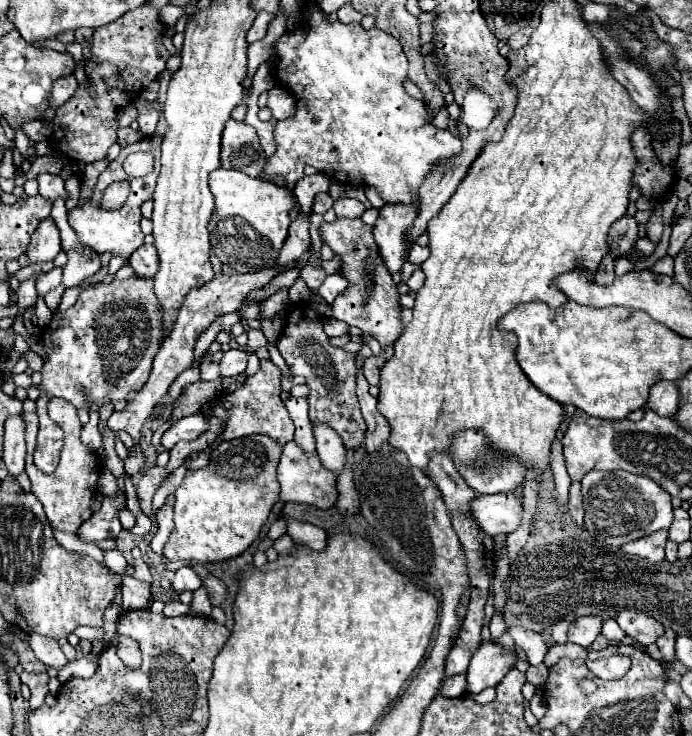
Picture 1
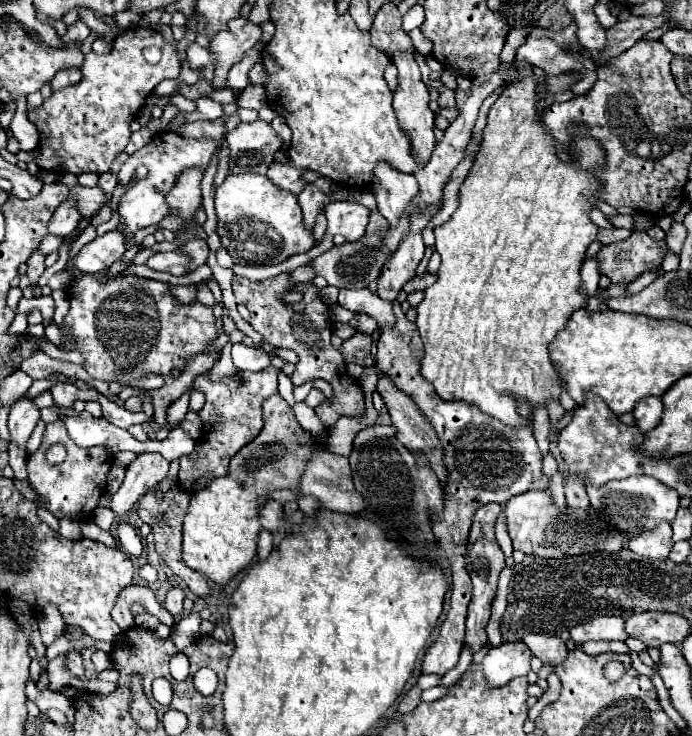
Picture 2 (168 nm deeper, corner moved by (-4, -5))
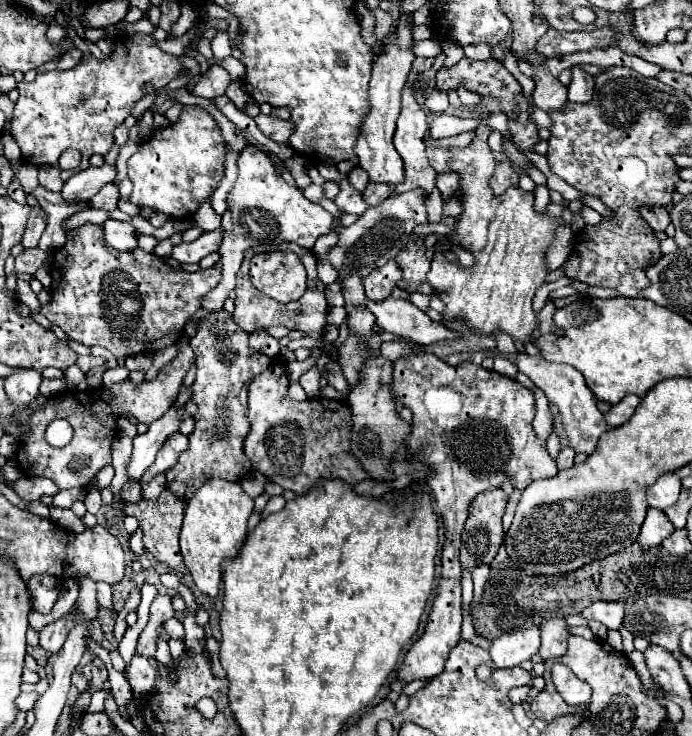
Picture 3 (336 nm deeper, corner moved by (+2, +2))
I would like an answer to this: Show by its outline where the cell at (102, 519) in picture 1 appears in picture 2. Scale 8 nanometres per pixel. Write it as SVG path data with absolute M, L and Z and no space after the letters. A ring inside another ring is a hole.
M141 453L127 467L125 481L119 491L113 495L111 509L119 517L125 517L129 509L147 493L151 487L157 487L167 477L169 461L159 457L159 453Z

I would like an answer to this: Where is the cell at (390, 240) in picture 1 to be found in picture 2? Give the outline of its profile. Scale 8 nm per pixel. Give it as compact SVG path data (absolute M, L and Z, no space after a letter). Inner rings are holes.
M387 163L375 167L375 185L371 187L375 191L375 199L381 215L389 221L391 227L397 225L399 215L405 211L409 201L419 191L413 175L399 173L397 169L391 169L391 165Z

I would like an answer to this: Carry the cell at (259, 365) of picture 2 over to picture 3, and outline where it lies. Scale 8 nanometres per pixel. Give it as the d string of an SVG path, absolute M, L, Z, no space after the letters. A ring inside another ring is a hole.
M253 332L249 334L249 348L253 352L259 352L259 354L265 354L265 356L277 356L279 354L279 342L277 338L265 334L265 332Z

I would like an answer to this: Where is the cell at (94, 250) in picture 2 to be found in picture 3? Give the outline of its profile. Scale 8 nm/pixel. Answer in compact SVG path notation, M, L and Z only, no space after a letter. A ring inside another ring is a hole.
M107 220L103 224L103 238L109 248L121 250L121 252L131 252L137 248L137 232L131 224L127 222L117 222L117 220Z

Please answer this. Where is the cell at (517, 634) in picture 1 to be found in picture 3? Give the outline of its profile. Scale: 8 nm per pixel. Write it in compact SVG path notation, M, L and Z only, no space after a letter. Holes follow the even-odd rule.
M553 618L549 622L543 622L539 626L539 632L541 632L539 654L543 660L559 658L565 654L569 632L567 632L567 624L563 618Z

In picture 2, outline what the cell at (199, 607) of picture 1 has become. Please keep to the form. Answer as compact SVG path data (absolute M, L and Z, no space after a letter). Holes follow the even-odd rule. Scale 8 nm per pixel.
M189 613L181 621L177 621L171 633L175 647L185 649L187 645L191 645L191 641L199 637L199 625L201 625L201 617L197 613Z

